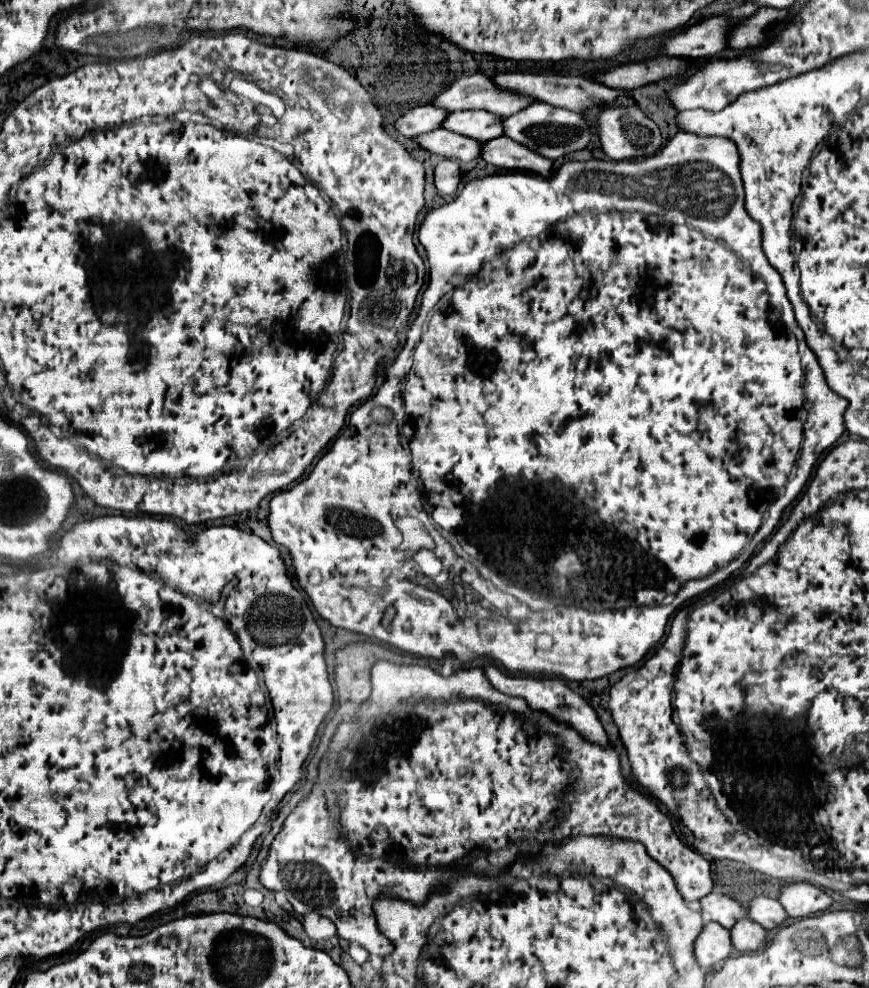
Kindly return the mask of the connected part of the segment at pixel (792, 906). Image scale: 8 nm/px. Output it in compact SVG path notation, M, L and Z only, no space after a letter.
M795 882L783 886L779 902L791 918L807 918L825 912L831 906L831 896L809 882Z

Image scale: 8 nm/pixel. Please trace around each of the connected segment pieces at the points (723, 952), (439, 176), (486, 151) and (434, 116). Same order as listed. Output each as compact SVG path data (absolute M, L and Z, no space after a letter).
M707 922L703 926L703 932L699 932L699 936L695 938L695 944L693 944L695 960L703 970L725 960L729 956L731 948L733 946L731 946L729 930L721 928L719 924L713 924L713 922Z
M443 160L435 168L435 188L441 194L455 194L461 182L461 170L455 160Z
M499 136L495 140L483 142L481 158L493 166L499 168L511 168L511 170L533 170L541 176L549 176L551 160L537 156L537 152L523 148L515 140L507 136Z
M425 104L425 106L415 106L411 110L405 112L405 116L397 118L397 122L393 124L393 128L405 136L405 138L413 138L417 134L425 134L425 132L431 132L435 128L441 126L443 118L447 116L449 112L447 110L441 110L441 108L435 108L431 104Z

